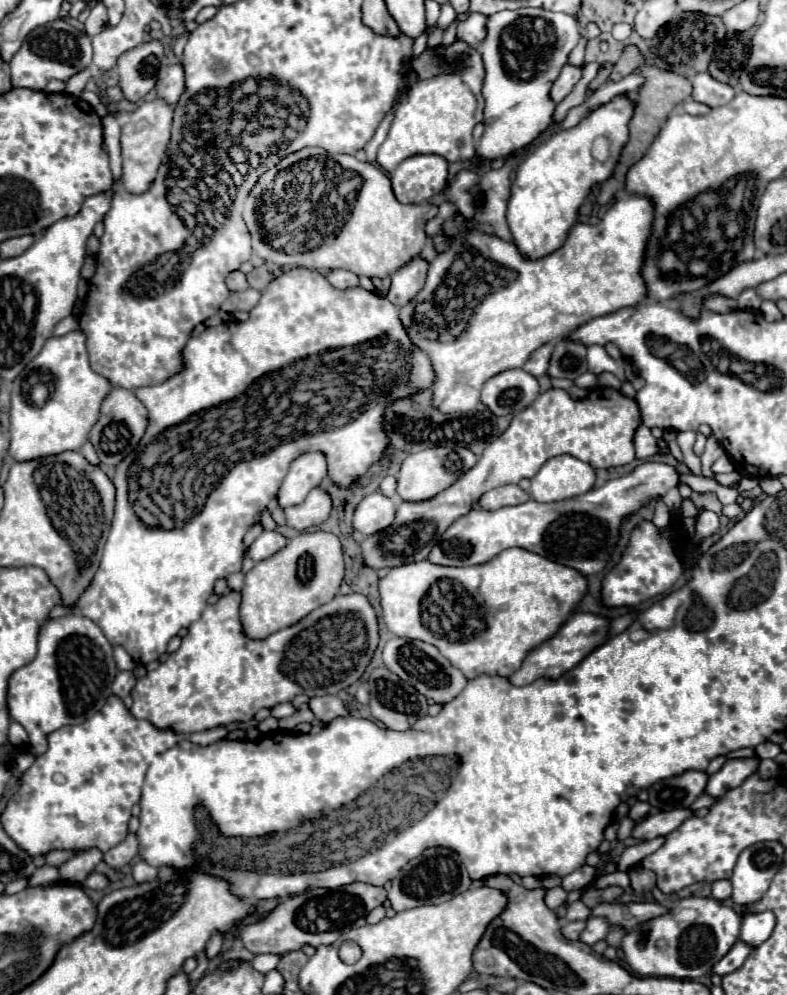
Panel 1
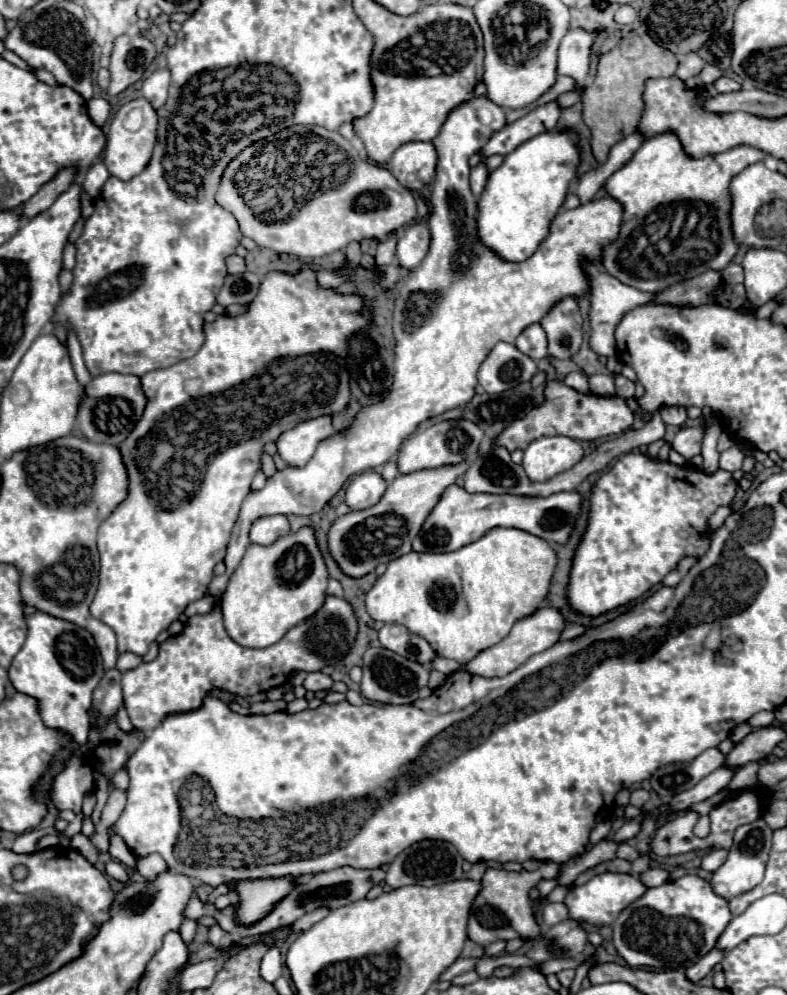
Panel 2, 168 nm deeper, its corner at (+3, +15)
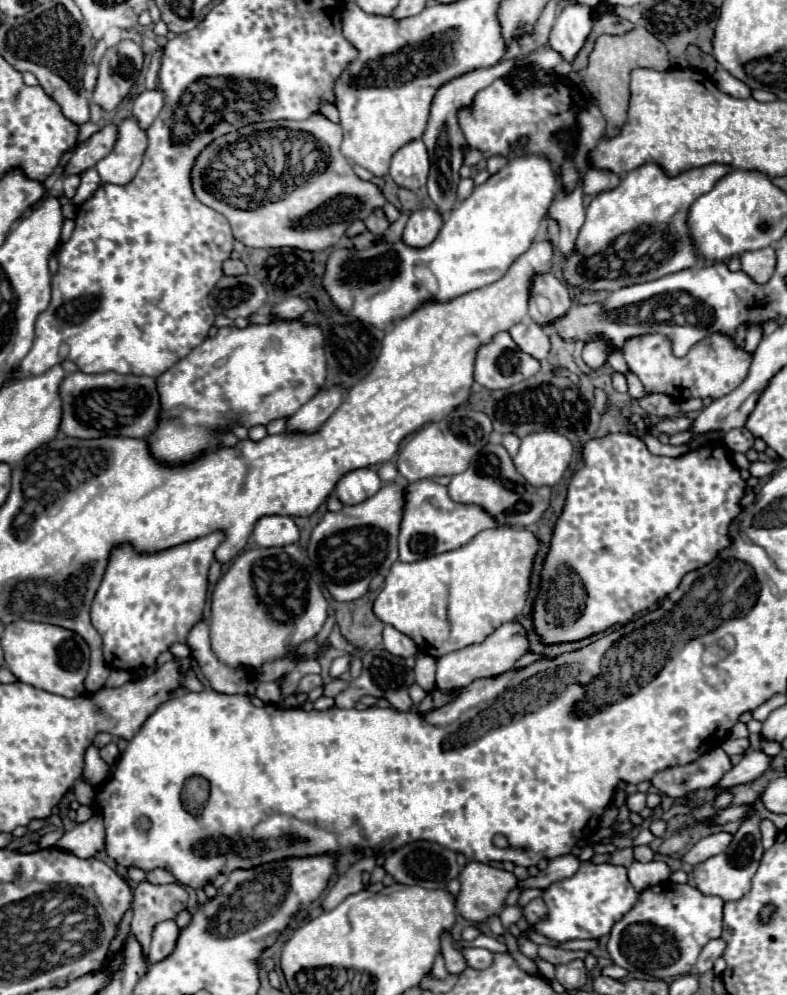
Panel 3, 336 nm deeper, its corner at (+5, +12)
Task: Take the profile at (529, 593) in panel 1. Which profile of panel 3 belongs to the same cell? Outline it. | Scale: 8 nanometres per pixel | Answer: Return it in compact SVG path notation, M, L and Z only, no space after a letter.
M493 527L477 533L467 545L441 553L431 555L415 563L393 563L389 571L389 579L373 603L375 615L411 637L419 651L431 657L447 655L449 651L463 649L473 643L481 643L489 633L493 633L499 625L513 621L525 607L527 591L529 591L529 577L533 557L539 549L537 537L523 529L523 527Z

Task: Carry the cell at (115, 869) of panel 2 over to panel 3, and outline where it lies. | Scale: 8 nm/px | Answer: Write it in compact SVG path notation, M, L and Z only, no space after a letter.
M139 883L133 891L133 923L131 931L143 945L147 955L151 943L151 931L157 923L174 919L181 909L187 907L187 891L179 885L151 885Z

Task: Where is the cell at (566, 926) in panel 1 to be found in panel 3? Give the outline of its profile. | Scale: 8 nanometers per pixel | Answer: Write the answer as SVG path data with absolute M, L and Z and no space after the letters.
M531 899L525 907L523 907L523 917L527 919L527 923L531 923L531 925L535 925L537 921L541 921L543 917L545 917L545 913L547 913L547 907L545 907L545 903L543 903L543 899Z

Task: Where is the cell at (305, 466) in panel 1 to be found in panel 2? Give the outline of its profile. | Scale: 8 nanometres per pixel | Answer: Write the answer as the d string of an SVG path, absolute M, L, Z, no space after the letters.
M331 416L301 422L295 428L283 432L281 438L277 440L279 456L287 466L301 468L303 464L307 464L307 460L311 460L319 442L329 438L331 434L333 434Z

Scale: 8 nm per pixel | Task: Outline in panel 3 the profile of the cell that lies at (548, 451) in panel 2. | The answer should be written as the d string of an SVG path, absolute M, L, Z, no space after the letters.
M543 431L521 439L521 449L513 457L513 463L533 487L553 487L563 477L571 455L573 445L567 437Z

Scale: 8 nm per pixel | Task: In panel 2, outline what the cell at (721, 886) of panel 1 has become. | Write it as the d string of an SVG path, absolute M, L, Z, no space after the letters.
M711 850L705 858L701 868L707 872L717 872L723 866L723 860L727 860L727 852L725 850Z

